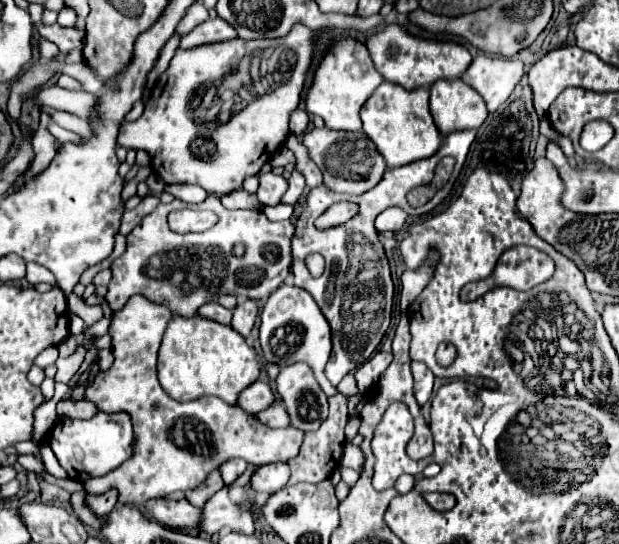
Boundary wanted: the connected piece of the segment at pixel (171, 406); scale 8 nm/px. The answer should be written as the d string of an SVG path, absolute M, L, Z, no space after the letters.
M133 296L121 312L113 314L109 336L115 360L109 370L99 370L97 376L85 384L85 400L97 404L101 412L129 412L137 444L131 460L107 476L83 484L89 494L105 494L109 488L115 488L119 492L119 504L143 506L149 498L197 488L207 478L207 472L219 468L227 458L243 458L249 464L263 466L287 462L299 452L303 432L297 428L267 428L253 414L229 406L217 396L203 396L181 404L163 392L157 382L155 364L171 316L171 310L151 304L143 300L143 296Z

